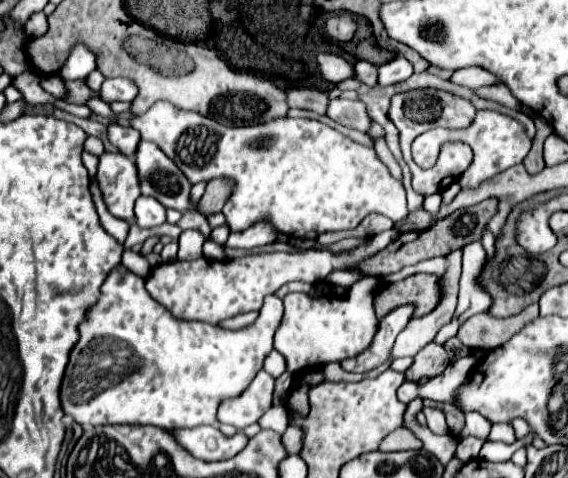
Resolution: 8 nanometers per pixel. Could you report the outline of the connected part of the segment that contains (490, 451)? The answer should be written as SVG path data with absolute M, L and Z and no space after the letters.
M531 431L523 440L517 440L513 444L504 444L503 442L485 442L479 456L489 462L507 462L511 454L521 446L528 445L532 442L534 434Z

